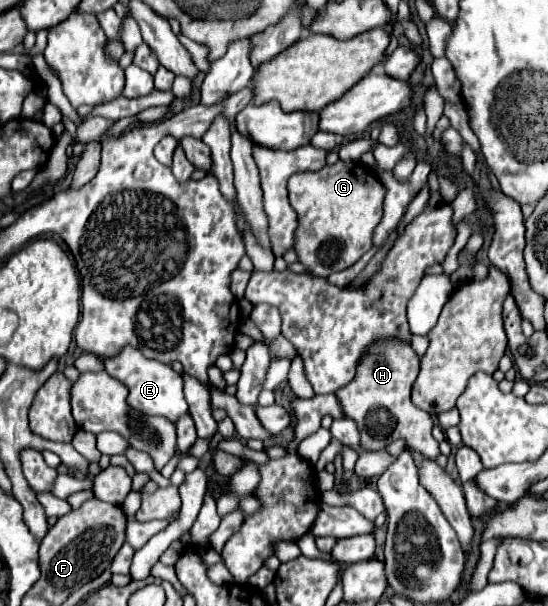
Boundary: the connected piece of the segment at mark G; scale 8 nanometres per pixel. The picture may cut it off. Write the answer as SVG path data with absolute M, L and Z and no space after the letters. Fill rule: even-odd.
M337 161L323 171L297 173L289 181L289 201L299 217L295 251L311 275L329 277L357 263L373 245L373 233L383 219L383 183L355 161Z

